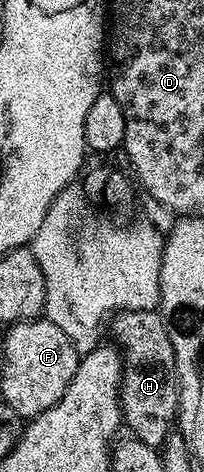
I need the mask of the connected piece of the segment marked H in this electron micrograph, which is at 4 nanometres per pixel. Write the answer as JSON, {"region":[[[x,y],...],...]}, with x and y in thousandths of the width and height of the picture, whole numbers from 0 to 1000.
{"region":[[[779,657],[593,659],[544,678],[539,695],[569,708],[564,733],[598,746],[608,803],[588,809],[588,877],[613,907],[716,943],[799,949],[804,930],[868,894],[863,869],[882,864],[882,822],[863,818],[863,767],[853,731],[833,731],[824,684]]]}

